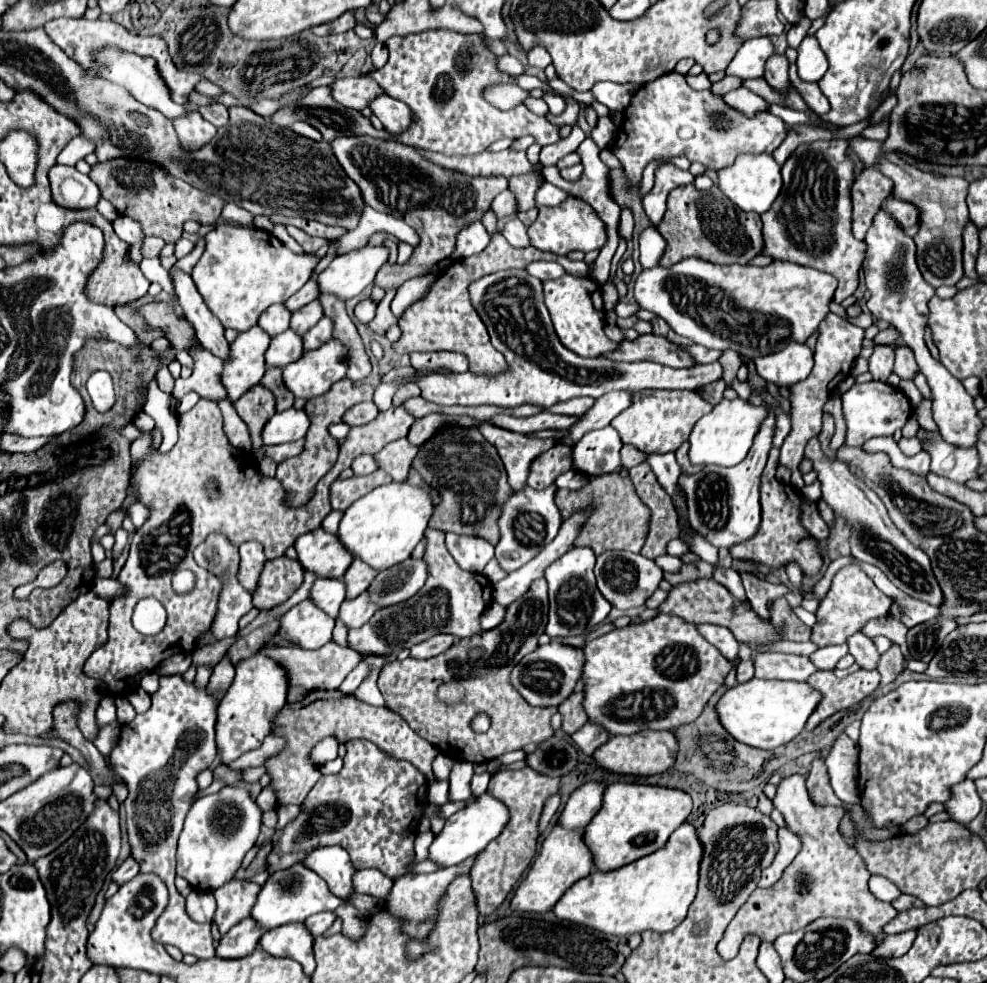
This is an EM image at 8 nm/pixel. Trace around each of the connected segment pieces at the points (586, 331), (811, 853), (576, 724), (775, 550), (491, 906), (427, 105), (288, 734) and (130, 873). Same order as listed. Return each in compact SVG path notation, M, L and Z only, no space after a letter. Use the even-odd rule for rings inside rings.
M566 275L554 281L544 281L544 295L556 335L566 349L578 353L580 357L602 357L618 347L604 333L606 321L604 321L604 305L602 305L602 289L594 279L590 277L580 279Z
M790 775L782 779L772 803L784 815L786 827L800 837L802 847L794 861L784 869L778 883L768 889L756 889L740 907L722 941L718 943L720 957L734 959L742 939L750 933L758 935L762 941L774 941L782 933L798 931L802 925L808 925L808 921L818 917L850 917L858 921L862 929L870 929L870 933L874 933L876 941L880 943L884 939L882 927L894 919L898 911L890 903L878 901L870 893L870 873L864 859L856 849L846 845L838 831L844 809L816 805L808 795L806 779L802 775Z
M576 691L566 699L566 703L562 703L558 707L558 711L562 715L562 729L568 735L576 733L588 721L588 715L582 707L582 699L584 699L584 691Z
M776 447L768 453L768 463L760 477L760 507L762 507L762 521L754 537L732 545L730 555L734 559L750 559L756 563L766 563L772 567L786 565L788 561L798 561L806 575L816 575L822 565L822 555L818 553L818 541L800 525L800 495L784 483L778 483L774 471L778 467L780 451Z
M502 769L498 775L490 781L490 793L500 797L502 803L510 809L510 823L502 831L500 837L496 837L484 853L478 855L474 869L470 871L472 889L478 895L478 911L482 915L490 915L496 911L496 907L506 899L510 889L516 885L524 869L530 865L534 853L536 853L536 839L538 839L538 819L544 807L544 801L556 793L560 787L560 781L554 781L550 777L542 777L540 773L532 773L530 769Z
M434 29L396 35L385 44L389 53L388 63L368 75L378 81L386 95L406 103L412 111L410 127L398 135L392 135L396 141L444 155L476 155L486 151L490 143L504 137L518 139L532 135L536 137L538 145L560 141L558 129L554 129L544 117L530 113L526 105L500 111L484 99L484 89L500 83L516 83L512 75L496 67L498 55L488 49L484 37ZM454 61L458 61L458 65L448 65Z
M316 689L310 691L300 703L286 703L274 717L272 735L282 737L286 741L286 747L278 755L266 759L264 763L278 805L302 805L308 791L322 777L320 769L310 759L310 751L324 737L336 737L338 743L346 743L352 739L368 739L378 747L386 749L392 757L410 761L420 773L424 773L426 779L434 777L432 761L438 755L438 749L432 743L428 743L418 733L414 733L398 713L368 705L360 701L356 695L342 693L340 689L332 689L332 691Z
M126 859L114 873L112 873L112 881L120 887L124 883L128 883L130 879L134 879L138 875L138 863L134 859Z

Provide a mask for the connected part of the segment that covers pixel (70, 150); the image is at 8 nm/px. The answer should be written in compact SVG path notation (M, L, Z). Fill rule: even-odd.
M78 135L78 137L74 137L74 139L66 145L66 149L58 155L58 164L75 166L80 159L84 159L86 155L90 155L90 153L94 153L94 151L96 151L96 141Z

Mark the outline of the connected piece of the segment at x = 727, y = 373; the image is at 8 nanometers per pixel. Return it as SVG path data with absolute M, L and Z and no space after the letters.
M726 350L718 360L724 369L723 380L727 387L730 387L734 377L736 377L739 367L742 365L739 353L734 350Z

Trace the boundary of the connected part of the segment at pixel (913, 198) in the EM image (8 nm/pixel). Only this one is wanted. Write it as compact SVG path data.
M864 137L850 139L850 149L858 155L858 159L864 163L864 167L878 165L884 175L888 175L894 181L892 197L910 201L920 211L920 229L914 235L916 243L916 263L926 279L934 289L942 285L956 285L956 281L964 275L962 273L962 231L968 223L968 209L966 209L966 193L968 193L968 181L962 177L934 177L928 171L922 171L920 167L900 159L898 155L886 153L880 155L880 141L870 141Z

